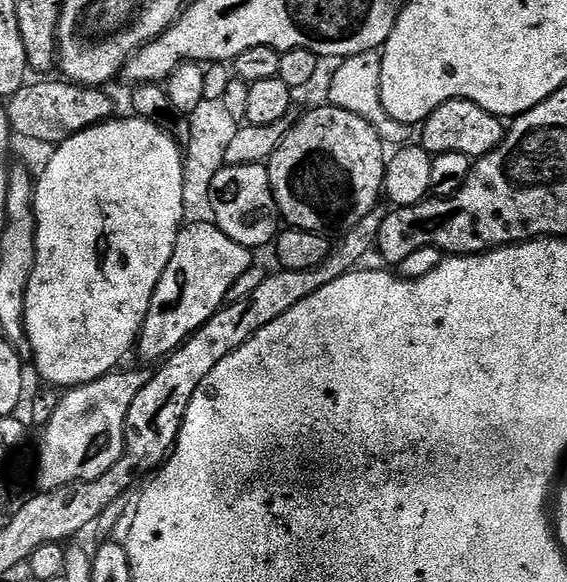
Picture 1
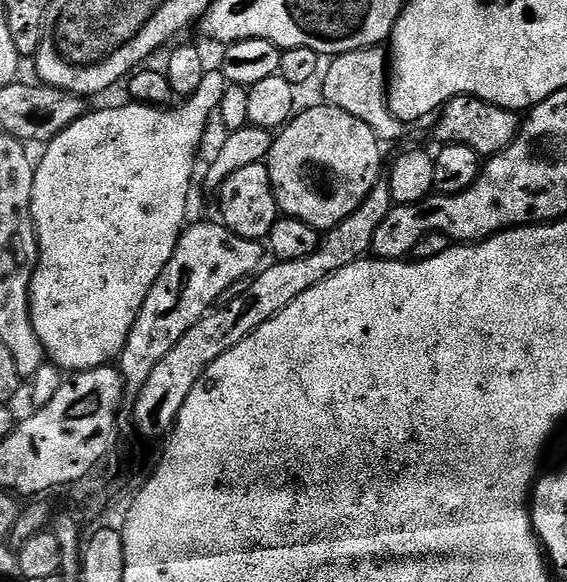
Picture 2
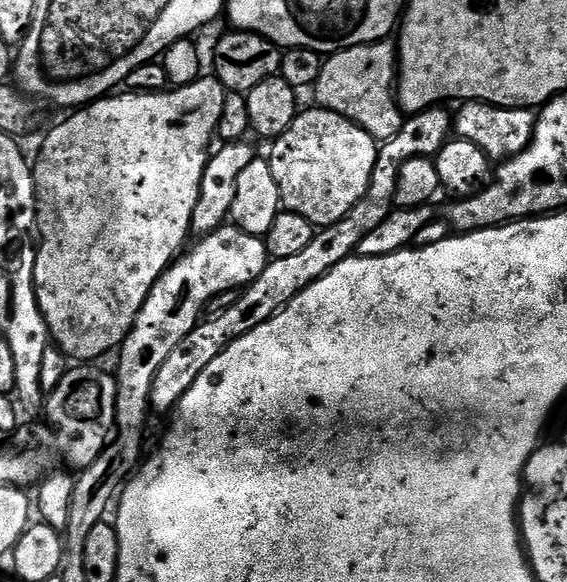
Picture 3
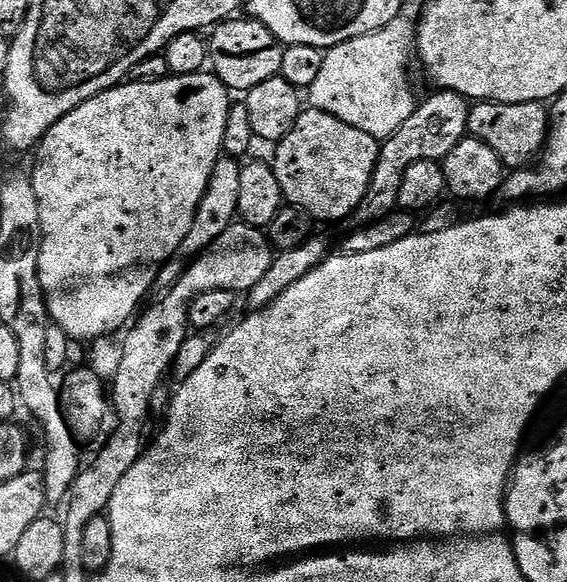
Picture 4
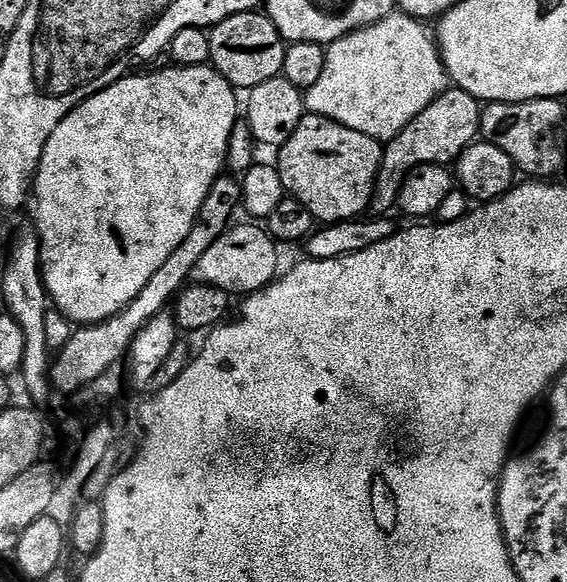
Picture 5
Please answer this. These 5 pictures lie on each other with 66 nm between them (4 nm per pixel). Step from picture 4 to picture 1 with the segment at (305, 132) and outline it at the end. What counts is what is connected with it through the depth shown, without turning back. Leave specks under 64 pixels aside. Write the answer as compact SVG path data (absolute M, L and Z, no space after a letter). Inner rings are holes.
M323 107L297 119L266 161L279 219L289 228L321 234L377 211L386 163L386 145L370 122L350 110Z

